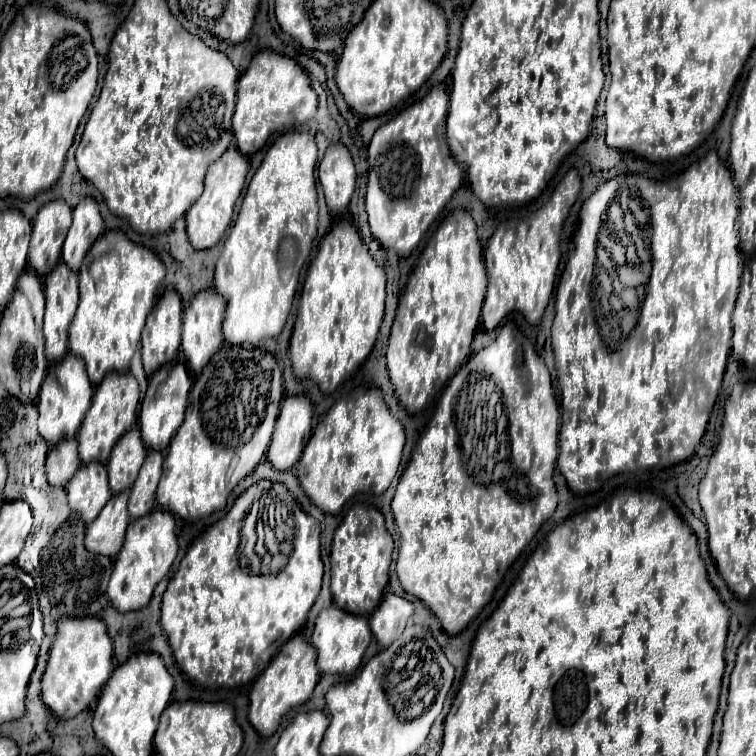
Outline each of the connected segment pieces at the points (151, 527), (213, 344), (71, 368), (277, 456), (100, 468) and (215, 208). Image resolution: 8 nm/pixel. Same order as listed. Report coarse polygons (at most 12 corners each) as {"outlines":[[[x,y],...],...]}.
{"outlines":[[[155,510],[127,526],[109,600],[149,604],[177,556],[175,518]],[[199,292],[185,308],[181,350],[201,374],[223,346],[225,302]],[[67,354],[41,386],[39,434],[75,438],[93,386]],[[307,396],[281,404],[267,460],[291,470],[313,430]],[[83,464],[65,486],[69,508],[93,522],[113,496],[107,468]],[[229,148],[209,166],[201,198],[185,214],[193,248],[229,228],[247,158]]]}

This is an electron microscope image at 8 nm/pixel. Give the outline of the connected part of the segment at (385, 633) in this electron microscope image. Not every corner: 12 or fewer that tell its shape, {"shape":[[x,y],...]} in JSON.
{"shape":[[391,592],[369,618],[381,648],[405,630],[413,604]]}

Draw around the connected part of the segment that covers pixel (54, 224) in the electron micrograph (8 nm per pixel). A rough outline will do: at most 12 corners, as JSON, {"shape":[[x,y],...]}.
{"shape":[[63,200],[33,220],[29,268],[41,278],[61,260],[71,224]]}

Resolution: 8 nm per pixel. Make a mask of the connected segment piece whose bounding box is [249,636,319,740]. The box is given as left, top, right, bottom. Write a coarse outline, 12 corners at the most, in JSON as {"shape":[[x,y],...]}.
{"shape":[[293,636],[253,682],[249,722],[273,736],[319,682],[317,656]]}

